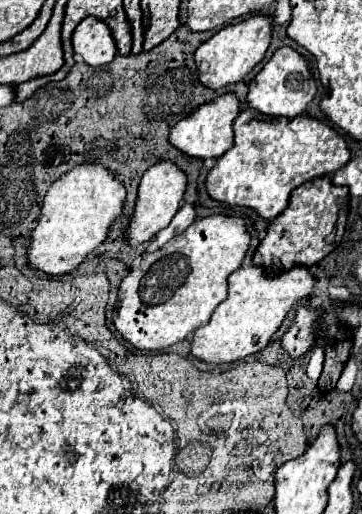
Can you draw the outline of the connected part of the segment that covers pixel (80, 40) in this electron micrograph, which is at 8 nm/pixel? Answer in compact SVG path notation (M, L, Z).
M91 16L85 18L75 28L71 36L71 44L73 44L73 52L79 58L83 58L83 62L89 66L109 64L117 54L109 26L105 26L101 20Z

